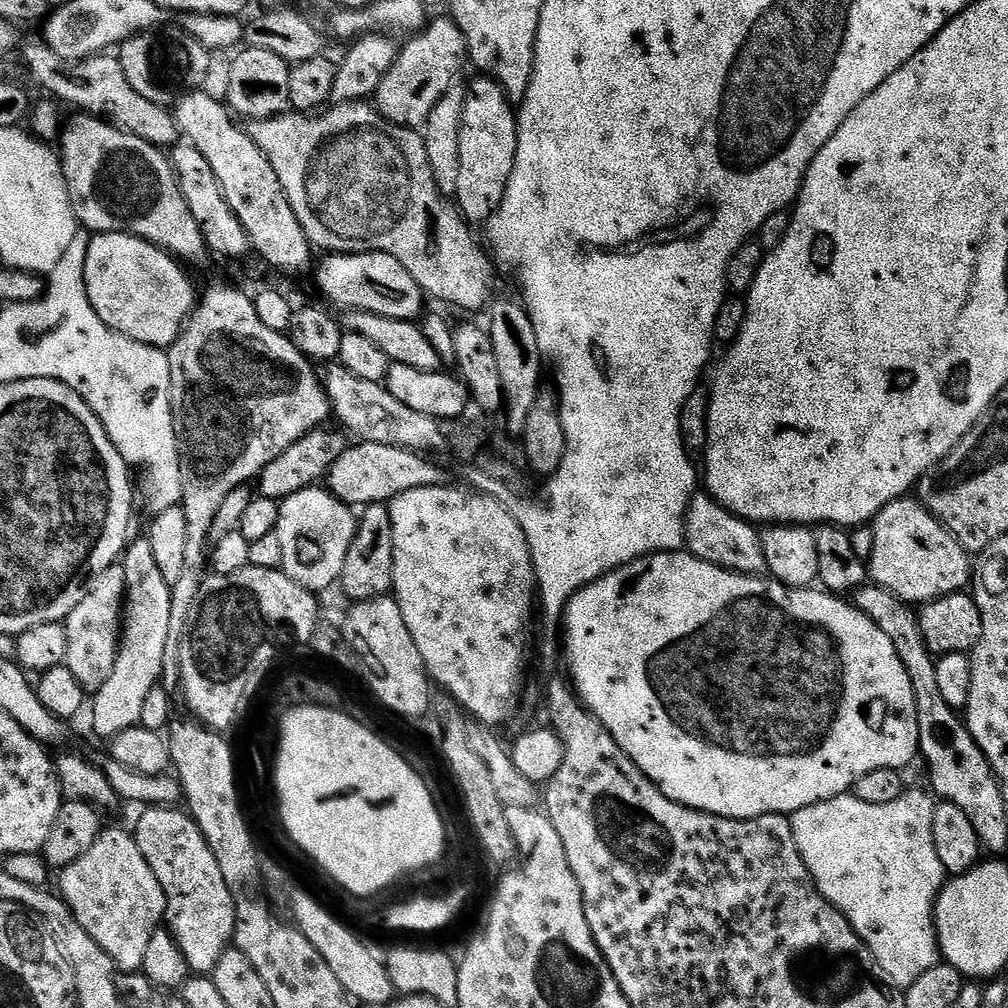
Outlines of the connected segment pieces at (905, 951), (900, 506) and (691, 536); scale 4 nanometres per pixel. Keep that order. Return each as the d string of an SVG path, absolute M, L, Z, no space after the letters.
M906 790L894 798L894 802L885 802L883 806L870 806L870 802L862 802L854 794L845 794L806 806L790 816L794 842L802 854L802 862L806 862L810 870L816 889L864 939L864 945L872 951L872 957L889 981L904 990L941 959L934 909L936 897L946 883L946 873L938 858L938 850L934 850L932 815L936 804L925 792Z
M901 498L890 502L871 521L870 527L874 534L871 579L901 600L920 606L939 596L959 592L969 583L969 553L919 499Z
M707 494L692 497L684 519L684 543L692 555L719 568L741 572L744 576L767 573L766 554L762 554L757 525L736 516L730 509L723 508L714 497Z

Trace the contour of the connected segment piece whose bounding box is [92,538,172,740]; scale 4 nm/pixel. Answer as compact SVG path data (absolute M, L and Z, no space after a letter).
M147 538L135 540L127 545L122 557L127 594L118 658L109 681L93 699L92 726L105 740L139 725L143 703L163 677L166 642L169 640L171 585L162 578L158 562L154 562L154 546L150 546Z

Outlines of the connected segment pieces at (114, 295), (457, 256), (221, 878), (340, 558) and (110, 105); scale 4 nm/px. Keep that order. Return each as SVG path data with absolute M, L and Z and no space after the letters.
M125 232L95 233L86 250L86 266L84 267L88 301L98 314L98 318L102 318L102 322L106 322L110 330L120 332L134 342L142 342L167 350L180 336L186 321L191 317L198 303L198 291L196 292L187 270L183 267L187 268L171 252L164 251L163 248L159 248L148 240Z
M357 102L355 104L338 104L319 114L305 114L288 110L279 116L271 116L268 120L251 121L247 125L246 131L252 137L253 142L260 147L262 154L270 162L270 166L274 166L274 174L278 174L278 182L282 182L282 190L286 190L286 198L302 226L302 230L308 235L310 243L317 249L325 248L323 251L328 254L355 254L358 252L390 254L394 258L398 258L398 262L402 262L402 266L406 266L410 278L414 278L414 282L418 282L425 297L432 299L433 296L434 299L441 300L444 304L453 304L454 307L461 308L464 312L476 312L479 308L487 309L489 307L490 301L493 299L493 261L490 259L489 253L485 249L484 253L480 249L479 242L472 237L473 229L468 221L461 216L459 208L455 203L449 202L438 190L438 186L434 182L434 174L430 170L430 158L426 158L424 137L417 129L398 126L377 112L371 103Z
M148 806L141 812L134 827L136 845L166 894L167 931L178 942L193 973L211 974L236 934L236 896L228 885L229 877L222 874L214 850L183 807Z
M313 486L306 490L298 490L298 494L290 494L290 498L280 501L280 513L276 523L275 532L282 545L280 568L288 575L289 580L298 582L313 594L320 594L323 588L335 585L339 581L342 566L346 566L346 554L356 537L357 523L357 513L323 487Z
M37 42L25 46L24 64L29 74L49 92L45 93L61 105L73 104L81 113L103 117L122 131L134 134L161 150L171 149L181 139L175 115L165 105L150 102L150 98L142 98L142 94L130 86L130 78L126 78L115 55L101 54L89 60L69 62L58 58L58 54L54 54L48 44Z

